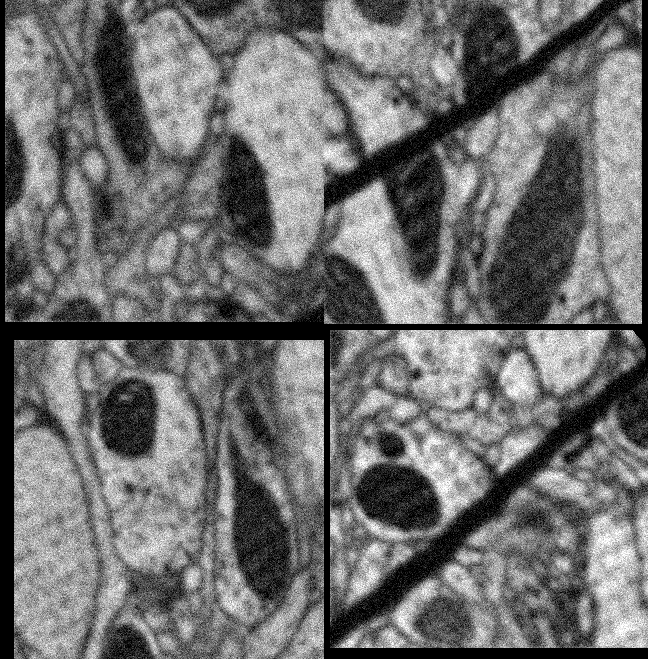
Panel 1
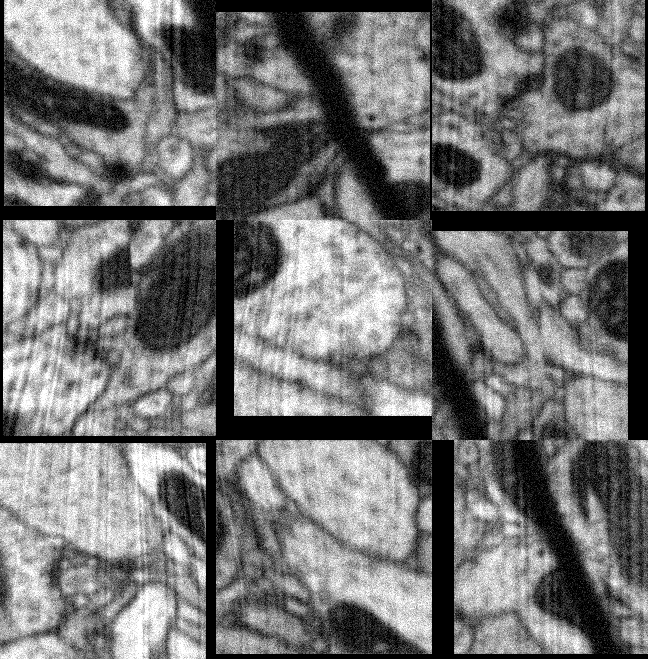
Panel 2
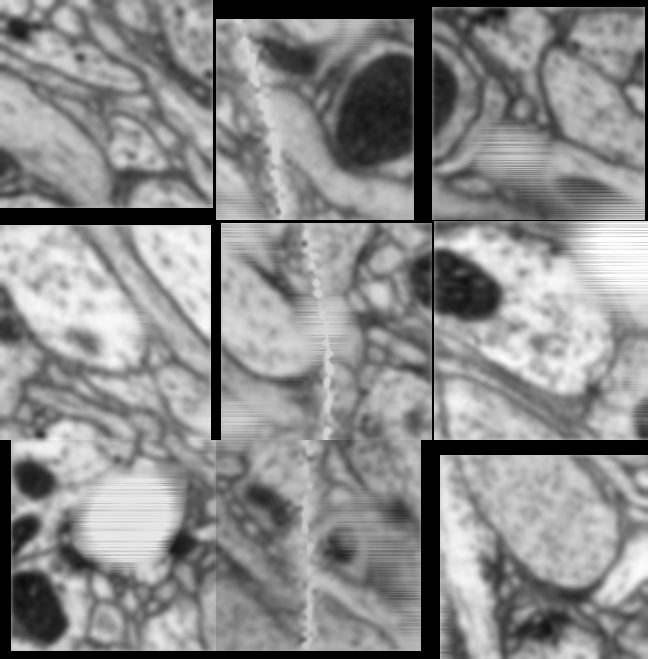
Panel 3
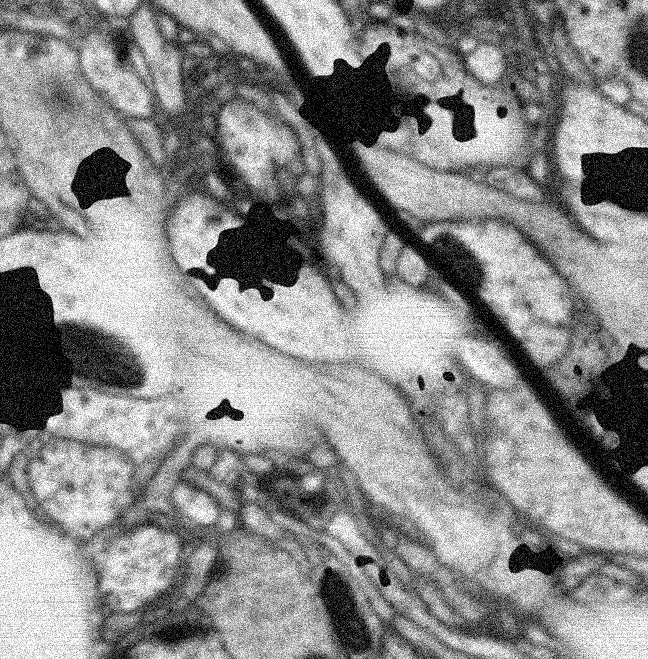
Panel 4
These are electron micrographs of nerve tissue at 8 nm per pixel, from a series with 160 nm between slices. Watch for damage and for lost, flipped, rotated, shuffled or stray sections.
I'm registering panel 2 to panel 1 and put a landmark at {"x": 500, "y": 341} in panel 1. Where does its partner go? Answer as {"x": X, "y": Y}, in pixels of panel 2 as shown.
{"x": 406, "y": 28}

